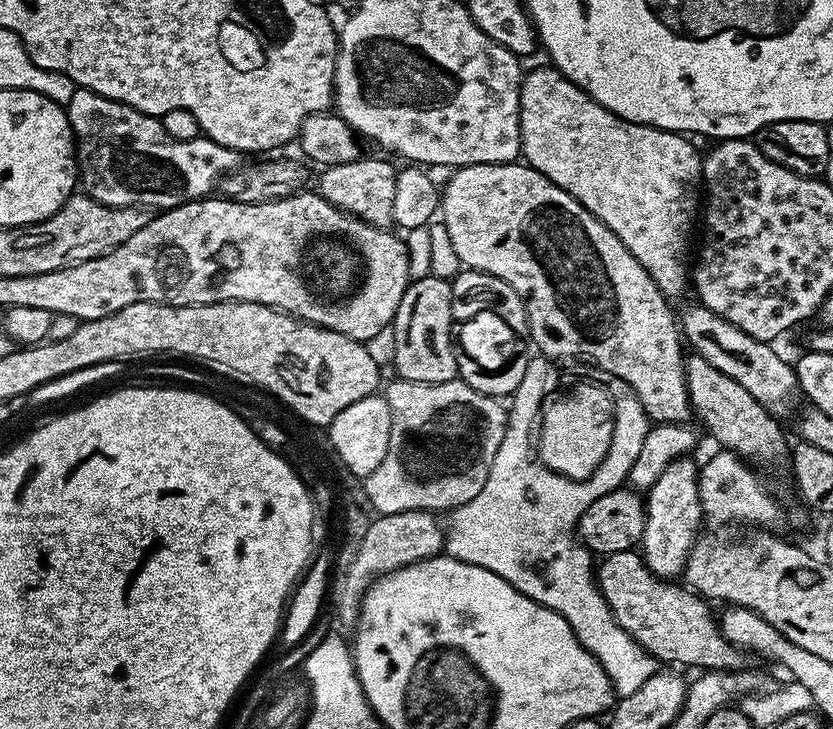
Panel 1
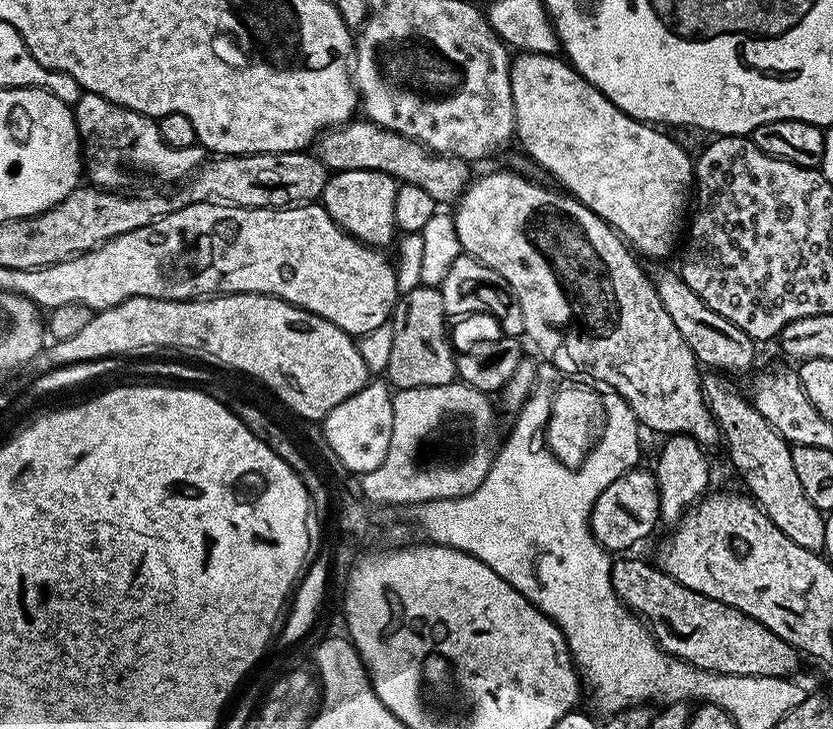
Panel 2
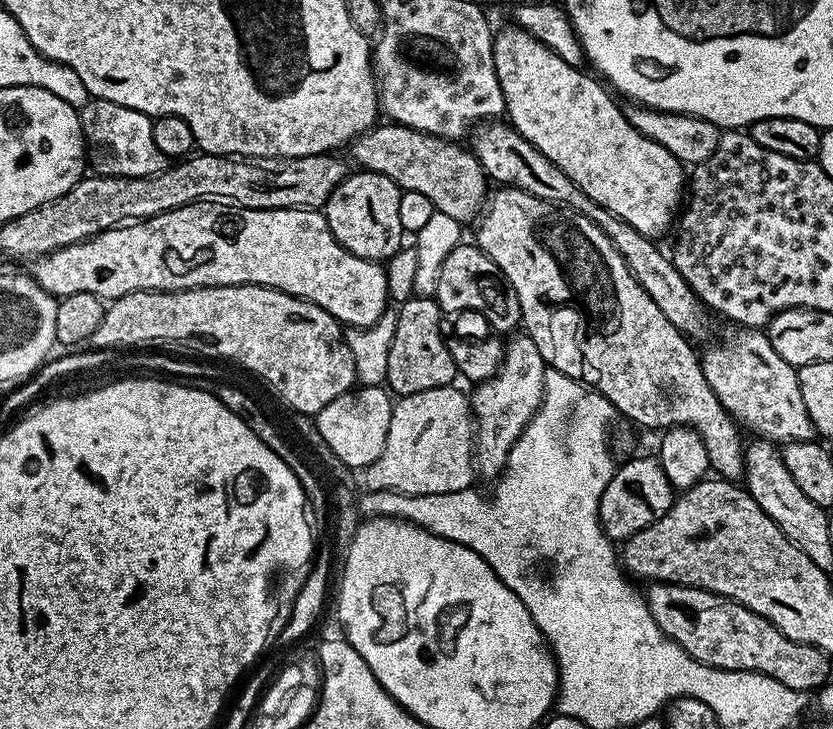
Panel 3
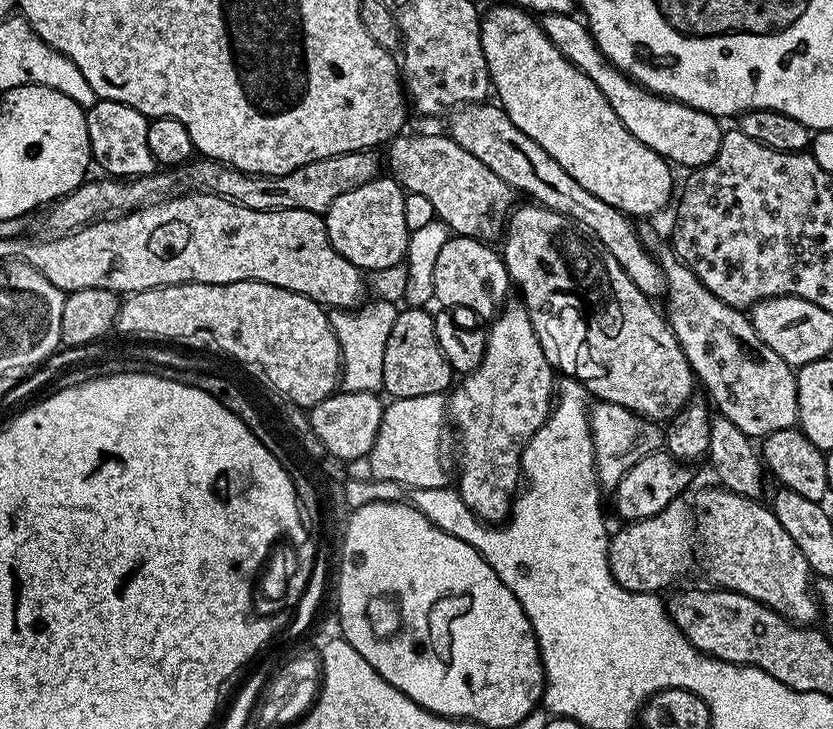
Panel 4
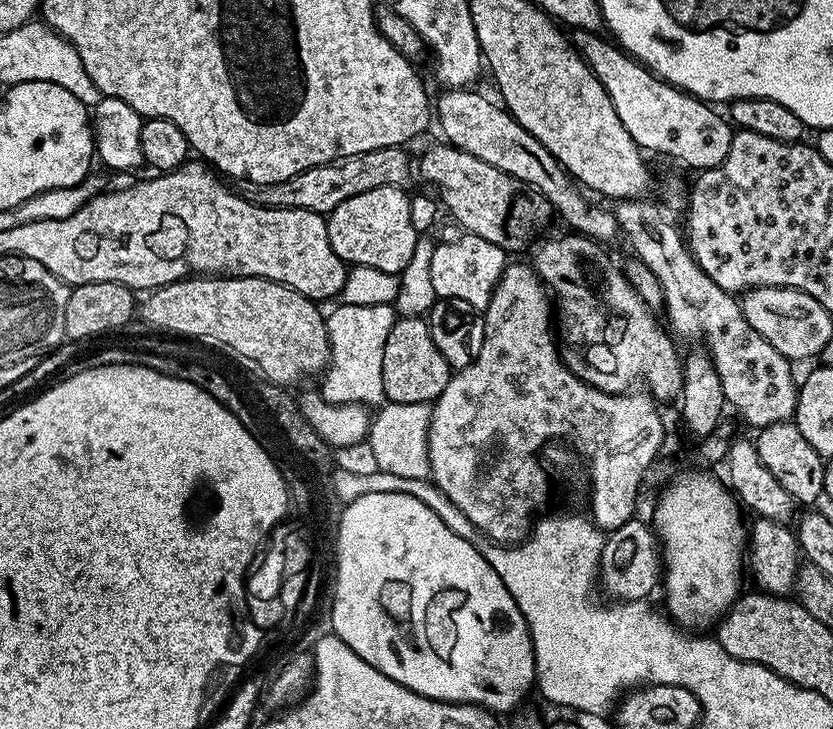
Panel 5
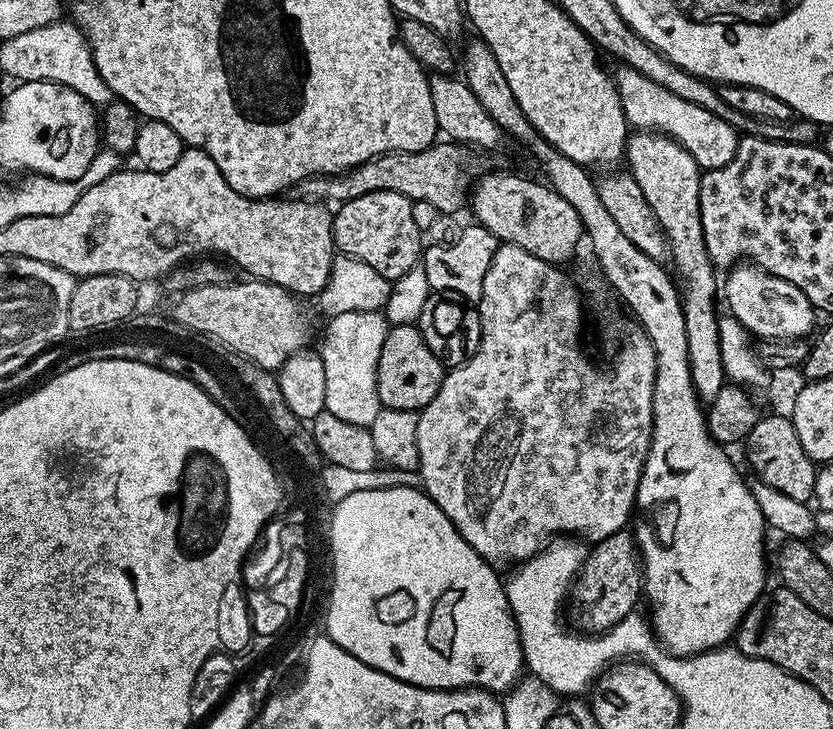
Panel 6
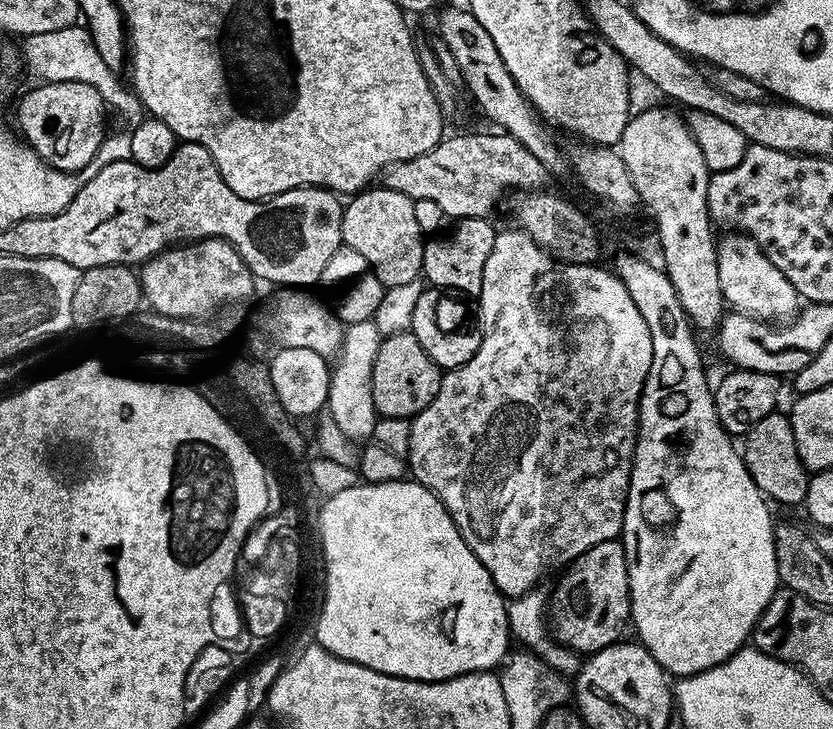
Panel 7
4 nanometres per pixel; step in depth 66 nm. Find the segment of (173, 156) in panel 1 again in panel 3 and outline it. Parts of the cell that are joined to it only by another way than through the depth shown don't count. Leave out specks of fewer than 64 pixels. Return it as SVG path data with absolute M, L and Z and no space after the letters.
M95 98L89 99L88 103L79 109L79 113L82 122L82 134L84 135L86 160L95 175L121 176L133 180L143 176L153 176L164 171L166 157L154 143L153 117L142 114L138 110L130 110L126 106L118 106L118 102L106 102Z

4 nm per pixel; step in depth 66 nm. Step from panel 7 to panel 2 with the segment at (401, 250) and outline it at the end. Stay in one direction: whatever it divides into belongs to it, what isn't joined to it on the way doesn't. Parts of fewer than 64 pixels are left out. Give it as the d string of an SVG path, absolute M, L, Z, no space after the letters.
M346 170L332 172L329 175L322 203L325 210L334 218L334 222L344 232L350 233L361 244L370 244L374 248L383 249L397 239L398 229L394 222L394 198L397 181L385 172L374 170Z

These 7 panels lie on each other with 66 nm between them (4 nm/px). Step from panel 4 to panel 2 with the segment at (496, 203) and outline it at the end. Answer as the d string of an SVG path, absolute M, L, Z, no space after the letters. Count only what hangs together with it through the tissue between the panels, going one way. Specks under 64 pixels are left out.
M353 118L347 124L320 133L314 141L314 154L332 172L374 170L385 172L400 184L422 186L422 190L426 190L426 194L430 194L440 206L459 201L470 183L469 161L430 152L417 140L386 130L367 118Z

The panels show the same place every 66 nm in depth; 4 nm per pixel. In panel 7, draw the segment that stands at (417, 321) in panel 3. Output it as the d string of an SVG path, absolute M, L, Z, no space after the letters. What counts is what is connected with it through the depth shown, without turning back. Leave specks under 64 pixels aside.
M411 330L383 337L378 350L378 358L374 358L374 370L370 378L370 390L374 396L374 410L377 417L389 416L408 420L417 416L423 408L430 406L430 402L434 402L440 389L441 375L442 370L432 361L430 354L426 354L426 350L422 350L418 338L414 338Z

